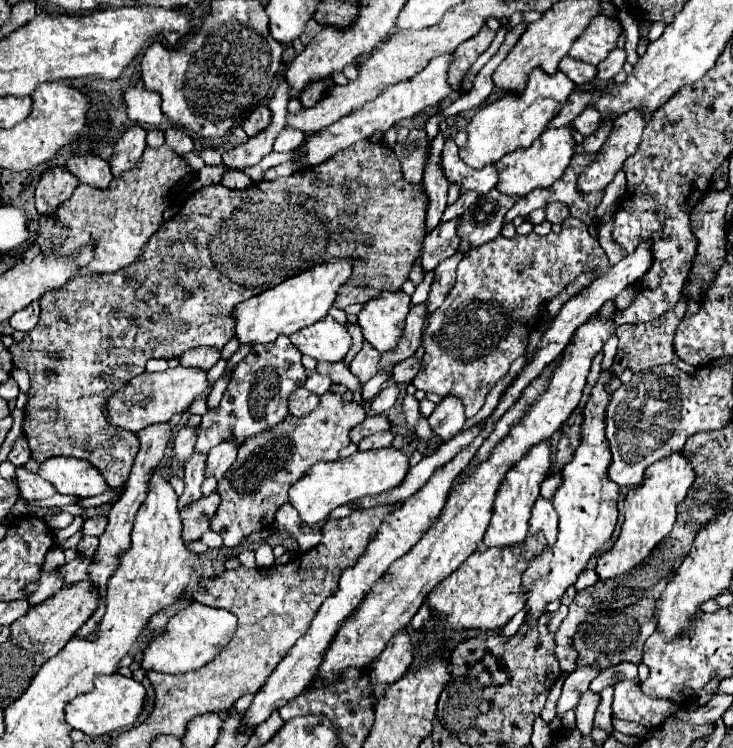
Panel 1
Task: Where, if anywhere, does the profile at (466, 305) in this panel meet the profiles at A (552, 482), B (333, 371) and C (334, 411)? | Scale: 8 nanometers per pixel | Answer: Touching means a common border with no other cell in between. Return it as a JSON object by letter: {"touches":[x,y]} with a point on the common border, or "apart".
{"A":"apart","B":"apart","C":"apart"}

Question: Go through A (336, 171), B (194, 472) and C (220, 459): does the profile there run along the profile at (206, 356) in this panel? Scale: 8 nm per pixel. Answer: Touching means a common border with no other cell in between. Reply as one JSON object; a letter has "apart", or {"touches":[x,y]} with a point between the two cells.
{"A":{"touches":[200,345]},"B":"apart","C":"apart"}

